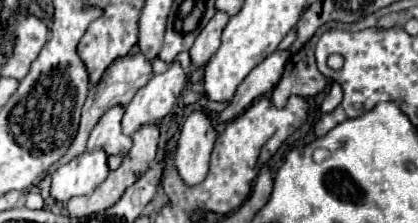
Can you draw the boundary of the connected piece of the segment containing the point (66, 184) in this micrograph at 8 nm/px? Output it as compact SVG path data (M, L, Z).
M101 149L93 153L85 151L81 157L75 157L69 165L63 165L53 173L49 193L55 201L67 203L75 195L91 195L107 175L107 155L101 153Z

